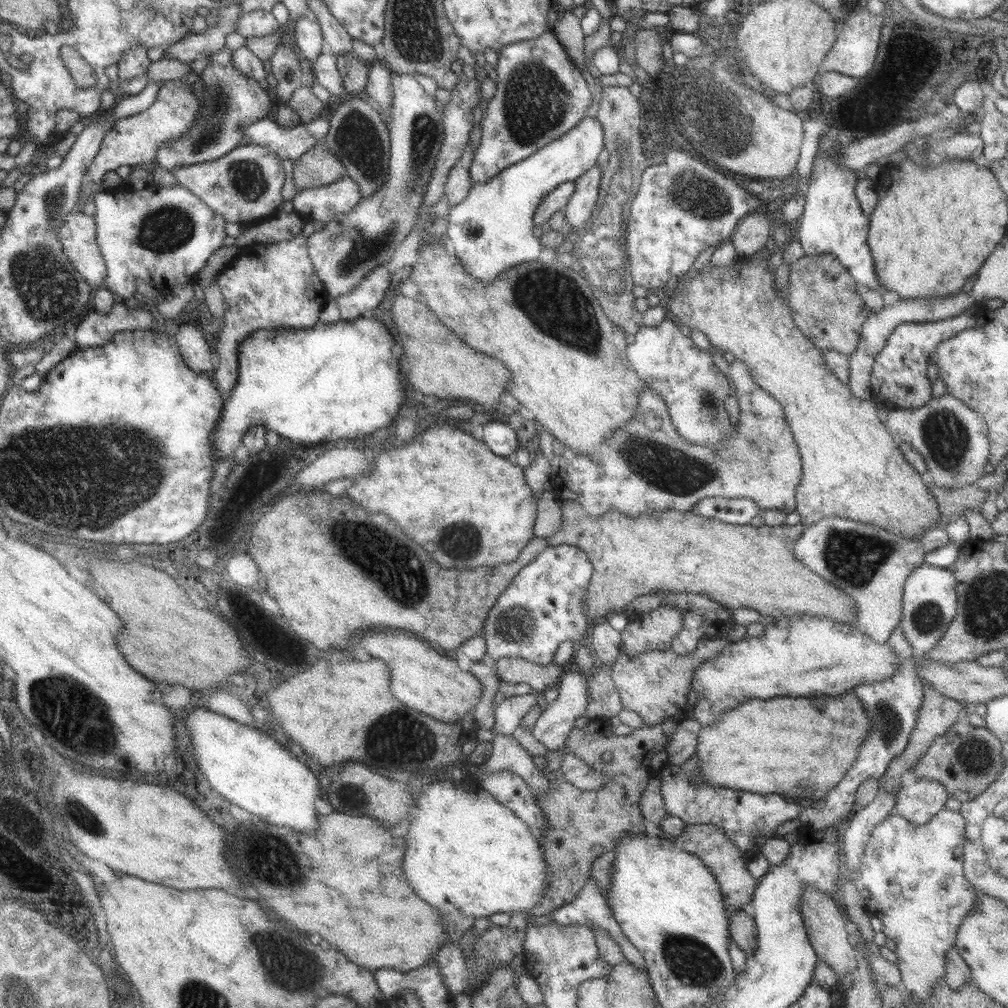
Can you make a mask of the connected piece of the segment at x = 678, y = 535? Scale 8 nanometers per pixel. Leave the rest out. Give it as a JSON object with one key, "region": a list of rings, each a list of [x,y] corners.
{"region":[[[575,499],[560,501],[562,525],[553,535],[545,538],[548,546],[559,544],[580,548],[593,568],[587,592],[585,592],[584,614],[589,621],[595,617],[624,611],[640,595],[656,593],[657,590],[697,594],[729,611],[745,608],[757,611],[764,620],[782,616],[809,614],[852,626],[856,611],[851,598],[827,580],[813,574],[811,570],[797,562],[794,557],[795,541],[803,532],[804,525],[782,523],[779,526],[734,525],[705,518],[690,511],[676,510],[652,511],[639,516],[625,516],[622,512],[609,509],[600,518],[587,514]]]}

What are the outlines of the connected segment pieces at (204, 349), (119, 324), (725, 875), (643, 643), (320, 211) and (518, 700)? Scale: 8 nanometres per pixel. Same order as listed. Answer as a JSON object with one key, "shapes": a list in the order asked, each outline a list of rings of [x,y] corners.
{"shapes":[[[[185,323],[175,330],[187,366],[197,373],[217,371],[217,357],[204,332],[197,325]]],[[[116,304],[111,314],[103,314],[93,310],[77,326],[75,341],[78,348],[89,348],[90,346],[105,346],[118,332],[130,329],[131,327],[141,330],[152,330],[158,327],[153,326],[155,313],[151,314],[147,308],[137,312],[129,312],[127,306]]],[[[711,824],[685,825],[683,832],[677,837],[683,840],[683,849],[689,854],[695,855],[713,873],[720,886],[720,893],[724,905],[740,907],[751,900],[757,882],[749,874],[747,860],[743,853],[739,852],[735,845],[731,845],[728,838],[718,826]]],[[[659,606],[653,611],[636,613],[620,632],[622,652],[632,654],[646,650],[667,650],[681,626],[680,612],[671,607]]],[[[348,176],[330,185],[300,190],[292,199],[295,212],[325,225],[336,214],[347,214],[362,198],[359,187]]],[[[537,692],[505,697],[493,709],[494,723],[490,729],[477,728],[475,740],[492,742],[494,734],[499,736],[512,736],[512,732],[520,726],[523,716],[533,708],[536,703]]]]}

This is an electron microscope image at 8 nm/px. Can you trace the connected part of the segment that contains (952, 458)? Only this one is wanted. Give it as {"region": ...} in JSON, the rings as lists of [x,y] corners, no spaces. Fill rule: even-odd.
{"region":[[[949,394],[931,398],[927,404],[914,409],[890,409],[884,424],[894,441],[906,442],[914,448],[923,459],[926,472],[931,474],[932,484],[945,488],[957,488],[975,484],[985,474],[983,466],[988,462],[988,426],[984,416],[967,408],[960,400]]]}

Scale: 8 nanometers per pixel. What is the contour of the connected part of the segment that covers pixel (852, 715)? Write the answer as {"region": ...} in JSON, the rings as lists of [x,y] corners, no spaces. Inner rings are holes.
{"region":[[[853,689],[846,690],[843,696],[835,696],[835,698],[831,698],[831,696],[823,698],[823,695],[807,698],[803,698],[803,696],[797,696],[797,698],[775,697],[771,698],[771,700],[755,700],[755,698],[753,698],[753,700],[749,700],[749,702],[739,704],[739,706],[733,708],[733,710],[725,711],[725,714],[721,716],[720,720],[721,722],[716,722],[711,726],[701,727],[696,738],[695,754],[700,764],[699,774],[701,774],[701,778],[718,787],[727,787],[745,792],[753,792],[753,794],[765,795],[771,794],[771,792],[773,792],[773,794],[777,792],[777,776],[779,776],[779,794],[781,796],[787,797],[787,792],[789,792],[791,798],[803,797],[812,800],[824,799],[828,790],[835,788],[835,785],[843,778],[847,770],[851,768],[861,743],[867,736],[868,730],[872,729],[870,725],[872,722],[869,720],[867,713],[863,712],[863,708],[861,708],[861,704],[859,704],[859,698],[856,698]]]}

